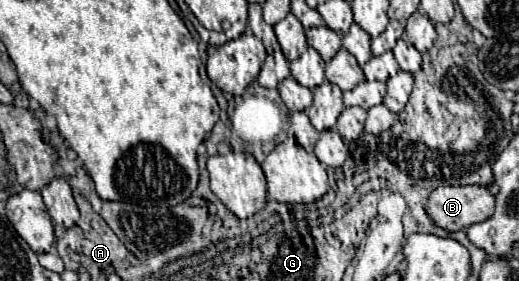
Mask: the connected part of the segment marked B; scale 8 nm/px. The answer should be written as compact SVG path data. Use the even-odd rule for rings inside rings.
M440 186L430 194L426 212L446 232L466 230L494 212L494 194L484 186Z

